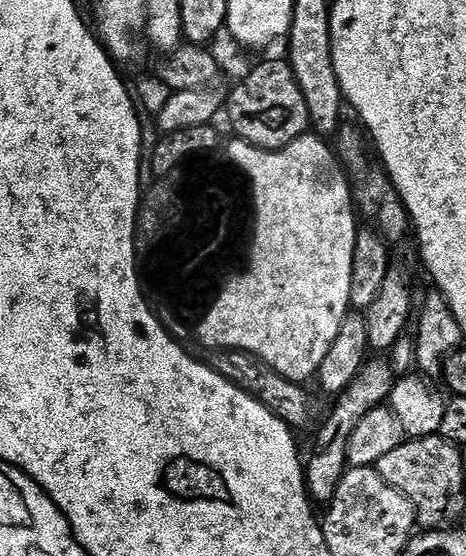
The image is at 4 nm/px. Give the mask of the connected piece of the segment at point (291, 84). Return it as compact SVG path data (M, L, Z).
M286 58L267 59L264 63L255 63L251 68L249 77L236 82L231 88L231 96L225 99L225 119L231 122L234 138L241 139L245 143L252 143L254 147L260 147L262 151L280 151L282 147L289 146L294 139L308 134L311 127L309 108L305 103L305 96L297 83L297 77Z

